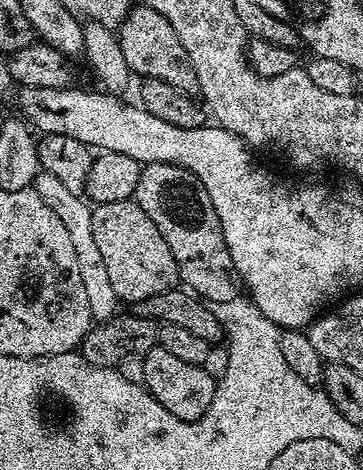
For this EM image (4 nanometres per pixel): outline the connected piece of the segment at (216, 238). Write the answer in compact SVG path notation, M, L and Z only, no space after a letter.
M172 163L143 164L140 183L136 183L133 200L156 223L172 259L176 259L179 282L189 292L207 303L228 303L228 299L240 296L240 278L232 263L228 243L224 243L224 231L220 227L220 215L208 199L208 191L188 169Z

